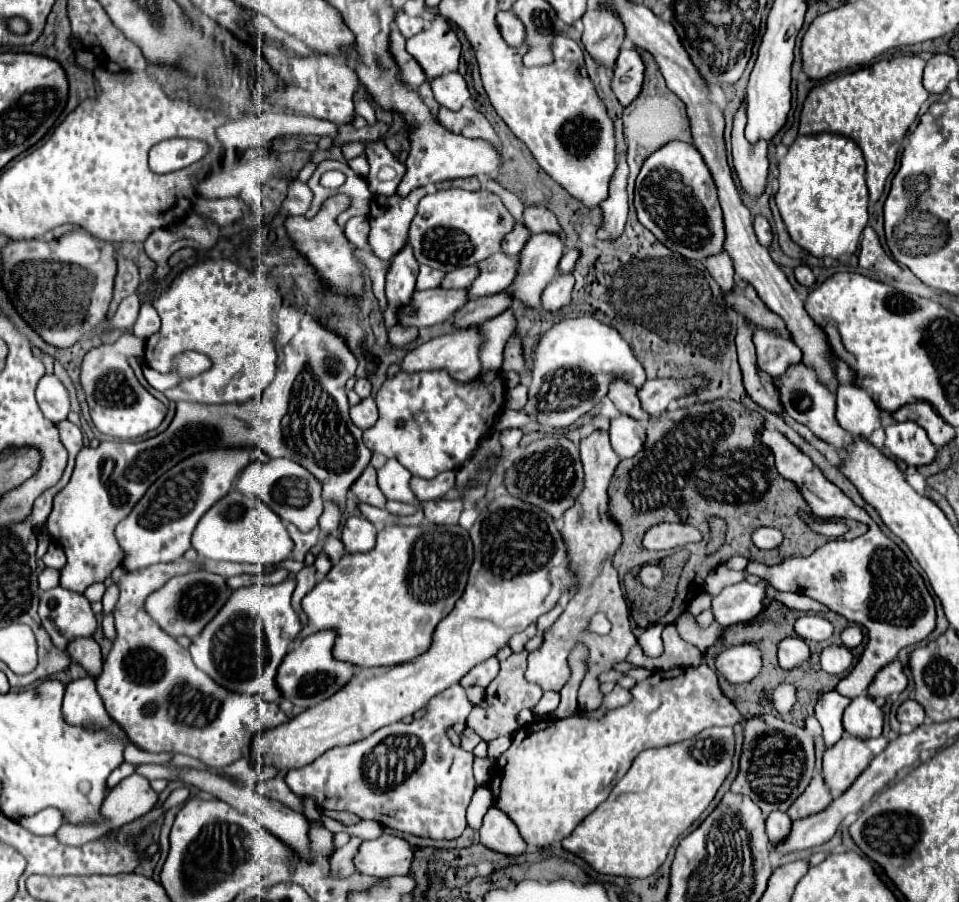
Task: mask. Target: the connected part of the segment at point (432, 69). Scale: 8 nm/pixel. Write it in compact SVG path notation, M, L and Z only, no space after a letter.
M436 15L430 27L408 39L406 49L422 65L428 79L458 69L460 39L446 17Z

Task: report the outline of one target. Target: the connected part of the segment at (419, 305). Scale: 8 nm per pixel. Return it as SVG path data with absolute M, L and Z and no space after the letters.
M428 289L428 291L416 291L410 301L412 315L402 317L398 313L398 325L402 327L430 327L436 323L448 321L456 309L460 309L468 301L466 289Z

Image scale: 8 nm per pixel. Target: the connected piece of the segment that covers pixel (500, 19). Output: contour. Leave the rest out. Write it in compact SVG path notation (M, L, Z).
M498 11L498 15L496 15L496 25L498 25L498 29L500 29L502 39L504 39L508 45L518 47L518 45L524 43L524 33L526 33L526 29L524 29L522 21L520 21L512 11Z

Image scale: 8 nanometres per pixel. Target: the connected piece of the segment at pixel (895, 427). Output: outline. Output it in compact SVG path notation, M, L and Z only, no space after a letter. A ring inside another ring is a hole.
M912 421L886 425L884 449L908 465L926 465L936 457L936 447L928 441L924 429Z

